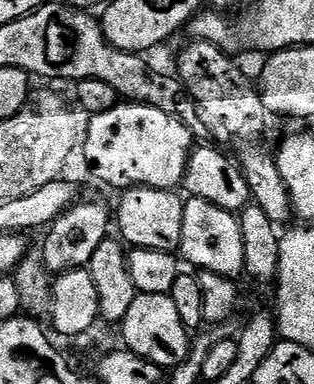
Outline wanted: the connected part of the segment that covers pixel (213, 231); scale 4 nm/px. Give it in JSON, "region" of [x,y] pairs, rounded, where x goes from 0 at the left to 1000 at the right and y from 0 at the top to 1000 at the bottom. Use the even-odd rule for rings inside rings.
{"region":[[[599,513],[586,526],[580,633],[567,659],[589,682],[599,677],[605,688],[627,690],[627,695],[611,693],[627,703],[720,716],[742,727],[761,724],[777,711],[771,591],[761,563],[707,539],[682,539],[682,529],[656,518]]]}

